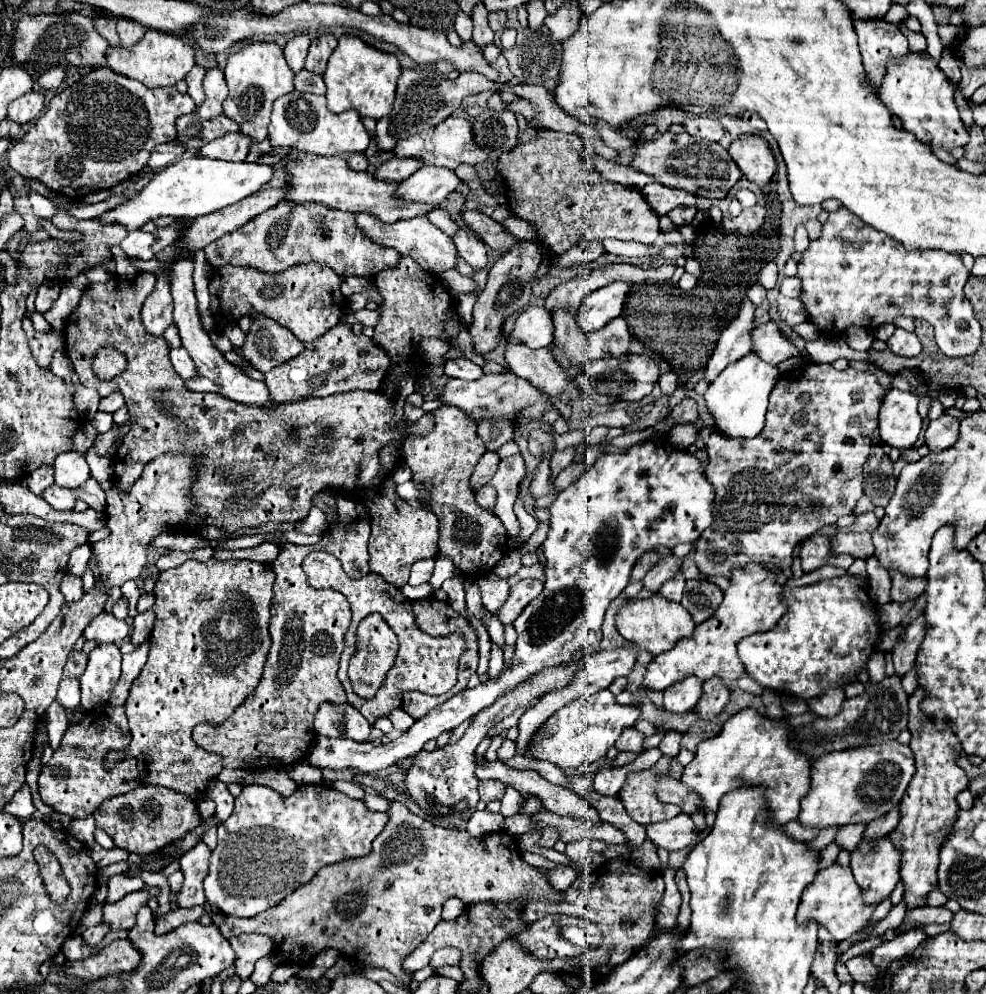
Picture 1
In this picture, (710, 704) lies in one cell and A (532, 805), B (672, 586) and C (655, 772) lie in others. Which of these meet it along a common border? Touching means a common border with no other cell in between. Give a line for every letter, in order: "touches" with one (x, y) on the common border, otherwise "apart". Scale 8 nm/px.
A: apart
B: apart
C: apart

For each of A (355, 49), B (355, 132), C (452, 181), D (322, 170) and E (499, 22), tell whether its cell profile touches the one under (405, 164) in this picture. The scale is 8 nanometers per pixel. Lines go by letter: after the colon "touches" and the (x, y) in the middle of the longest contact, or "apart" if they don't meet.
A: apart
B: apart
C: touches (411, 174)
D: touches (386, 179)
E: apart

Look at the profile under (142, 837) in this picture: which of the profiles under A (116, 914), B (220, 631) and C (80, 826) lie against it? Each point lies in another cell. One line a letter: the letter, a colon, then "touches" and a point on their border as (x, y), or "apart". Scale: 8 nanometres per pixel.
A: apart
B: touches (170, 788)
C: touches (95, 820)

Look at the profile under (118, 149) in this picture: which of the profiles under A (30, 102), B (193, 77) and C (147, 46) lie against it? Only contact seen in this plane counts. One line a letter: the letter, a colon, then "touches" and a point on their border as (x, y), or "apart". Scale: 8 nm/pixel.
A: touches (37, 118)
B: touches (191, 98)
C: touches (137, 80)

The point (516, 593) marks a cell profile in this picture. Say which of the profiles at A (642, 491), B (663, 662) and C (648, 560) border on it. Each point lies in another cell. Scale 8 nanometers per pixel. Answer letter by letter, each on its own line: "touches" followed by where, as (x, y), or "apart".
A: touches (529, 603)
B: apart
C: apart

